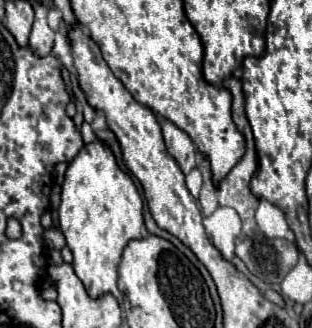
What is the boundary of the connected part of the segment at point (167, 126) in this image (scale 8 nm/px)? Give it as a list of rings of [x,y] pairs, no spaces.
[[[162,118],[160,126],[162,126],[162,134],[164,134],[164,142],[166,142],[168,152],[180,164],[182,172],[188,174],[196,166],[196,146],[194,146],[194,142],[190,140],[190,136],[184,130],[174,126],[170,120]]]

